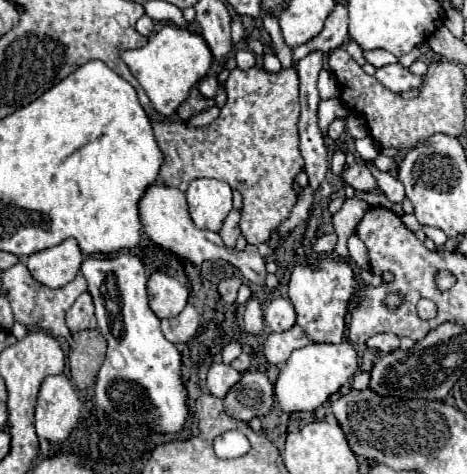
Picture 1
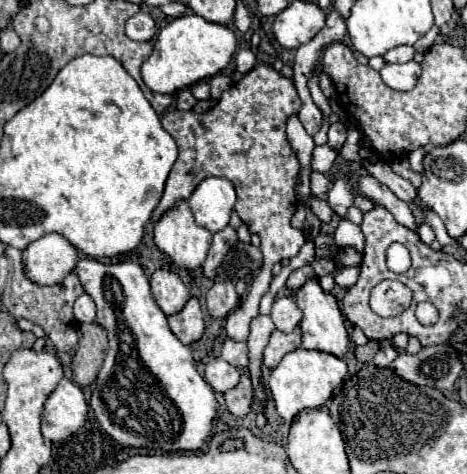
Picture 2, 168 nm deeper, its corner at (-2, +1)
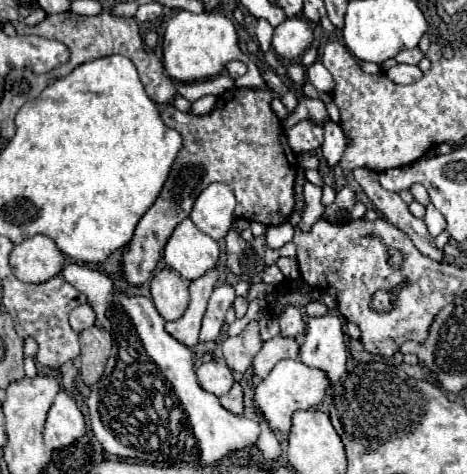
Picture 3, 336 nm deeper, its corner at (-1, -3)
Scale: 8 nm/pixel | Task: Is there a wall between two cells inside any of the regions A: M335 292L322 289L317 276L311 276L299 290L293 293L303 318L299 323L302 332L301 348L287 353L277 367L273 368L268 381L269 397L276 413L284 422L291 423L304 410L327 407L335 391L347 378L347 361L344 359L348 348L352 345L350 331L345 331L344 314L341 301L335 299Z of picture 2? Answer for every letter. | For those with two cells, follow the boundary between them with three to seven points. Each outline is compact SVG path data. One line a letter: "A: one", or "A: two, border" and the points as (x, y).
A: two, border (301, 348), (324, 350), (343, 357)

